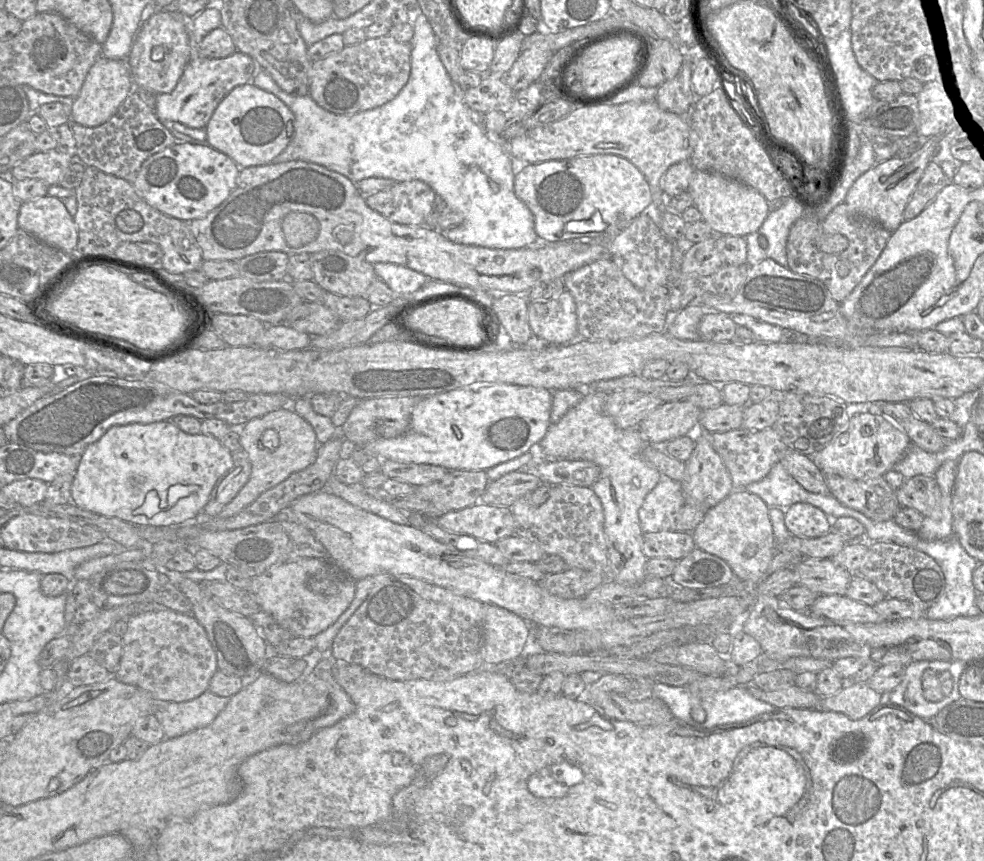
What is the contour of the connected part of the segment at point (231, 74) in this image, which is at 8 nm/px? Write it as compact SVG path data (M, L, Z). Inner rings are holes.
M240 51L226 58L195 57L184 70L176 88L156 97L155 113L160 121L173 121L191 128L206 129L220 102L236 87L247 84L259 73L255 60Z

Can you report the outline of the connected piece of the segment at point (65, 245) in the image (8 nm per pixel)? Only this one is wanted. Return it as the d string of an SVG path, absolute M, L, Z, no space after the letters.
M46 195L22 203L18 228L67 254L75 252L77 226L61 199Z

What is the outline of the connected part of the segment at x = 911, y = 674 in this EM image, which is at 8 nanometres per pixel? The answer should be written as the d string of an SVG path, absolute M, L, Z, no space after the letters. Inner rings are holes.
M921 660L906 665L902 681L889 694L883 695L884 704L898 705L910 713L929 721L945 706L961 698L958 683L968 664L963 661ZM926 670L934 674L948 671L952 676L950 693L937 702L927 701L922 692L922 675Z

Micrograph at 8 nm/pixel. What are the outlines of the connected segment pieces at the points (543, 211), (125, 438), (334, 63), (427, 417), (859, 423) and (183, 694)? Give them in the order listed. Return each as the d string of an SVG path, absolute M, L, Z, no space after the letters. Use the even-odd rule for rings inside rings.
M605 154L605 155L587 155L587 156L577 156L569 159L563 160L550 160L544 161L534 164L527 165L519 174L515 176L514 181L514 192L516 196L521 199L530 209L530 211L534 215L534 230L537 235L550 243L555 242L564 242L570 241L574 239L579 239L582 237L587 237L594 240L601 240L607 246L609 242L619 233L621 232L632 220L634 220L638 215L643 212L648 212L651 210L652 205L652 195L649 184L642 174L642 172L635 167L629 160L613 154ZM593 217L586 226L584 232L568 232L566 231L567 224L571 221L583 221L589 220Z
M170 420L114 425L80 455L71 502L137 526L195 522L215 484L232 466L232 453L218 439L185 433Z
M389 35L366 38L360 44L345 46L340 52L312 61L311 98L322 108L339 115L353 115L389 102L406 85L410 76L411 47Z
M474 382L470 385L434 394L431 396L423 397L416 404L412 411L410 426L405 433L394 438L380 438L365 444L362 450L366 453L375 455L381 460L392 460L402 463L424 463L437 465L446 468L448 471L455 470L484 470L501 464L503 462L512 460L530 451L531 447L538 444L546 435L549 427L551 426L550 416L552 407L553 391L546 388L536 388L533 386L520 386L506 383L490 383L490 382Z
M852 413L846 427L822 450L811 456L824 474L846 478L868 479L883 476L905 455L911 441L906 433L881 415Z
M168 608L137 613L127 619L127 630L122 636L123 652L115 678L147 691L156 703L185 702L208 690L209 682L218 670L217 657L203 626L190 614Z

